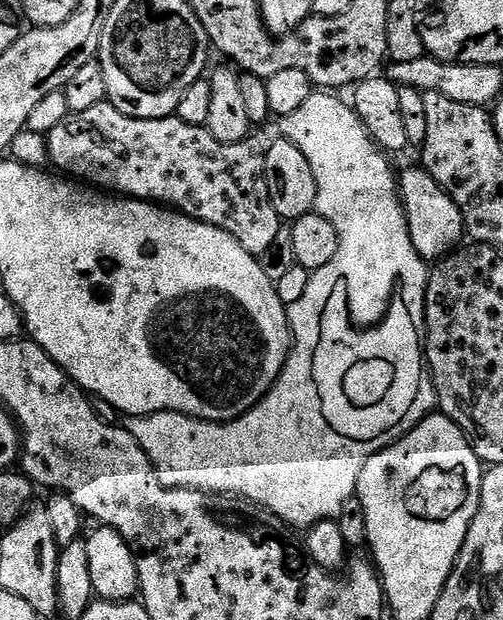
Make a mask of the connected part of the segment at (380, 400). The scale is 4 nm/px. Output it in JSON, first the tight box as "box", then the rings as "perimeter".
{"box":[125,90,437,530],"perimeter":[[[327,90],[312,91],[303,106],[298,107],[288,116],[282,117],[281,120],[281,124],[283,124],[282,139],[292,140],[297,146],[297,150],[301,150],[301,154],[305,154],[305,158],[309,158],[309,167],[313,169],[317,182],[314,211],[329,222],[333,222],[333,230],[337,230],[339,235],[339,245],[337,254],[333,254],[329,263],[321,266],[321,270],[311,273],[311,287],[305,290],[303,302],[294,305],[293,311],[290,313],[291,352],[287,355],[287,361],[281,374],[275,380],[275,385],[263,397],[262,405],[253,406],[245,415],[238,416],[236,420],[212,422],[198,420],[180,412],[155,412],[151,416],[132,416],[125,424],[127,433],[138,442],[141,450],[145,450],[145,454],[150,458],[155,472],[166,488],[191,488],[194,492],[230,494],[232,497],[258,504],[259,507],[267,509],[295,530],[312,528],[322,520],[338,521],[345,502],[352,500],[358,493],[361,470],[365,470],[365,462],[369,462],[369,458],[373,458],[373,454],[377,454],[383,448],[388,448],[395,440],[400,440],[405,433],[416,428],[437,408],[435,383],[431,380],[425,355],[425,333],[427,331],[425,298],[427,297],[429,264],[414,248],[403,202],[397,187],[397,176],[395,172],[391,173],[391,164],[387,161],[390,159],[371,139],[371,133],[355,113],[354,107],[348,101],[346,104],[345,101],[338,100],[335,96],[338,95]]]}

